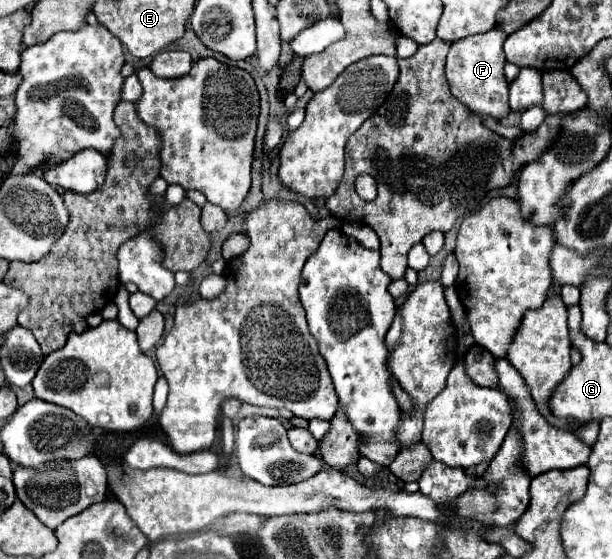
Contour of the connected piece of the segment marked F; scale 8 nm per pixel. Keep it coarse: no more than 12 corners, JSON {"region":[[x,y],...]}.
{"region":[[507,33],[453,41],[451,93],[477,115],[507,117]]}

